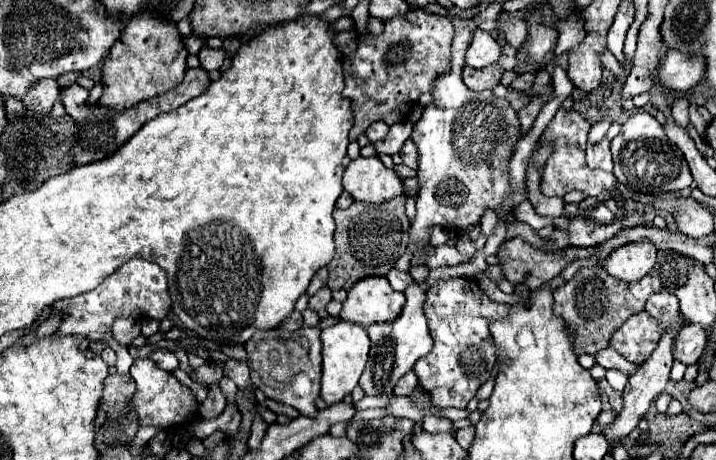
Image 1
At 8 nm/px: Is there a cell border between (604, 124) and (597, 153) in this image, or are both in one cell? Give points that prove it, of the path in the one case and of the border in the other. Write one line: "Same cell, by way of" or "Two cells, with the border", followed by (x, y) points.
Two cells, with the border (589, 143), (598, 143), (600, 140), (602, 140), (602, 138), (605, 138), (606, 136)

